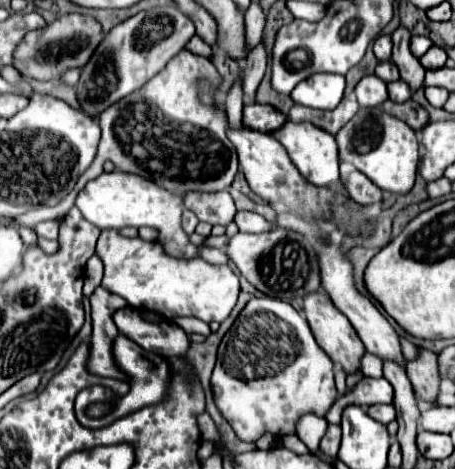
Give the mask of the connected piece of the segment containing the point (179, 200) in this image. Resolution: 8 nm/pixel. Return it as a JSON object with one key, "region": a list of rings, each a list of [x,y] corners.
{"region":[[[121,171],[101,173],[97,179],[91,179],[79,191],[75,205],[81,209],[85,219],[99,229],[121,229],[127,225],[153,227],[159,231],[159,243],[169,255],[185,259],[197,257],[197,247],[191,245],[189,237],[181,229],[183,197],[177,197],[177,193],[169,193],[167,189],[153,185],[153,181],[145,181],[145,177]]]}

